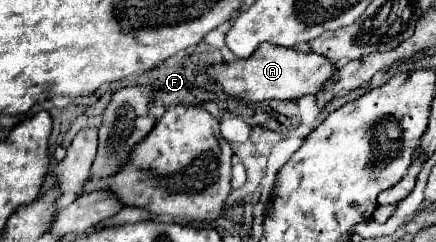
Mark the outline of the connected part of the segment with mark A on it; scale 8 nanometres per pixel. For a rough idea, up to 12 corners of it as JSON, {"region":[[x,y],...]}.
{"region":[[262,43],[206,75],[244,101],[292,101],[334,75],[322,55]]}

